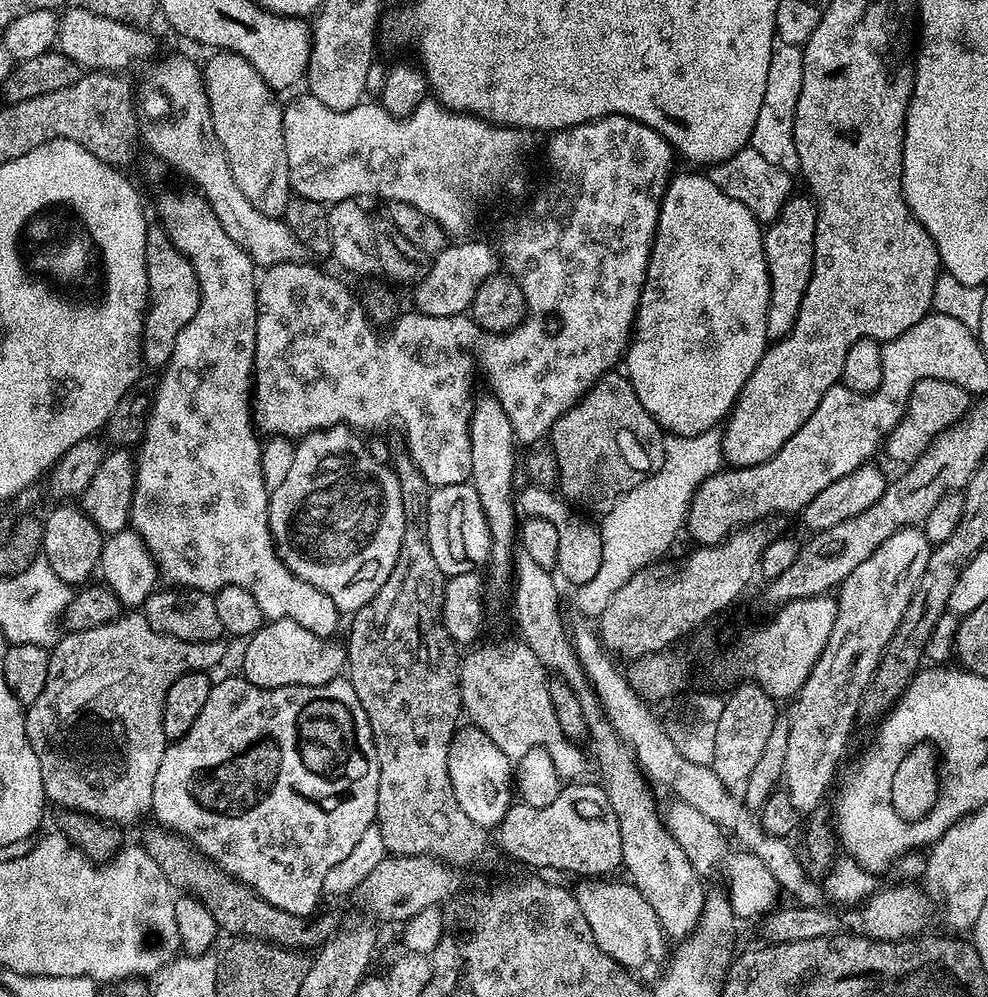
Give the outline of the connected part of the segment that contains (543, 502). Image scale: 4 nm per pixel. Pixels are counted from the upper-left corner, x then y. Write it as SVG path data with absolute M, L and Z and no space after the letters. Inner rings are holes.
M529 485L523 487L516 498L519 513L526 518L543 518L552 523L558 533L558 564L557 571L563 578L572 583L573 587L580 587L590 582L598 574L598 568L602 564L602 546L604 537L599 527L574 509L564 498L551 489Z

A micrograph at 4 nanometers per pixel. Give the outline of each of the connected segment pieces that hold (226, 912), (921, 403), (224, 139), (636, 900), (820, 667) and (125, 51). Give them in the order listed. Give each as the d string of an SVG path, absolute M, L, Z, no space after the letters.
M151 827L145 830L142 840L146 854L150 854L154 862L158 862L158 870L162 870L171 888L183 890L204 903L206 910L210 910L217 929L224 931L225 928L226 931L233 932L231 935L236 938L264 940L268 944L297 950L319 949L320 945L326 943L338 931L334 913L320 910L309 918L302 914L278 910L278 906L270 906L270 902L266 902L266 898L259 896L250 886L227 876L221 868L217 868L211 860L196 851L184 837L169 832L167 828Z
M922 378L922 382L918 382L910 394L910 402L902 422L894 426L887 438L886 452L888 448L889 454L900 463L900 466L913 464L946 429L960 422L968 413L969 407L970 393L962 386L946 382L942 378Z
M213 51L212 56L205 64L202 64L202 75L204 77L204 89L208 95L208 105L212 115L212 125L214 134L226 154L226 162L230 162L230 174L234 174L234 182L238 182L238 190L246 194L246 202L254 206L267 216L283 217L289 200L294 193L290 182L290 168L287 165L287 138L283 132L283 114L282 104L276 101L277 93L242 58L233 52Z
M584 878L577 884L580 885L574 888L574 895L578 906L582 906L586 922L590 922L596 945L637 980L655 981L669 959L670 944L658 914L654 914L654 906L642 898L631 882L624 881L623 884L620 880L612 881L612 878Z
M919 527L900 528L862 566L852 571L838 589L836 601L836 617L834 630L830 630L830 638L814 666L810 670L810 678L800 687L791 701L792 713L786 717L788 737L786 738L786 762L784 763L783 787L799 814L811 814L821 807L824 795L833 787L837 779L836 767L840 759L848 752L848 739L852 736L852 727L857 727L860 714L860 699L874 678L874 670L878 670L878 662L890 642L894 638L894 630L898 630L898 622L902 622L902 614L906 614L906 606L910 606L910 598L914 598L914 590L922 578L922 570L926 570L926 562L930 558L933 545L928 543Z
M79 6L66 8L58 16L55 47L62 54L66 54L66 58L73 60L81 70L120 74L125 71L123 68L130 67L135 60L144 60L147 56L155 54L156 40L148 30L123 24L114 18L99 16L89 8Z

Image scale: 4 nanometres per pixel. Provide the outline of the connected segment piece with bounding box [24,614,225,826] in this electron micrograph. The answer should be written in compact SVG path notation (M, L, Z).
M121 614L117 620L111 620L108 624L94 626L90 630L81 632L68 632L57 639L48 657L48 669L46 670L46 686L42 694L34 703L27 705L24 714L26 726L26 738L30 742L30 750L34 750L34 758L38 758L38 770L42 770L42 786L44 787L44 799L49 805L56 808L69 808L85 812L91 816L97 816L100 820L107 820L109 824L125 826L135 820L146 817L152 811L152 799L154 798L154 778L158 774L158 762L162 762L162 754L167 750L169 740L162 730L162 710L166 702L166 694L178 678L187 672L208 672L215 664L224 660L223 639L210 642L186 642L178 638L170 638L166 634L156 632L146 622L142 614Z

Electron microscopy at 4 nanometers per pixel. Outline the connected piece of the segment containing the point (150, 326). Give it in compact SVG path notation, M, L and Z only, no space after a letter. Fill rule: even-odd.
M149 227L146 234L146 278L148 279L148 311L144 314L144 332L140 335L140 355L143 363L155 370L163 369L170 354L174 350L174 342L178 342L178 334L182 334L182 326L194 318L200 305L200 287L198 278L190 266L190 262L173 246L163 227Z

